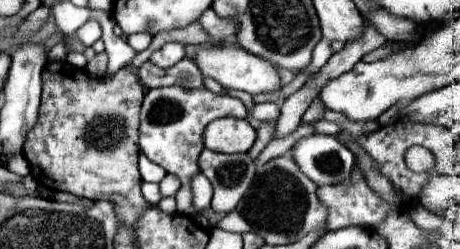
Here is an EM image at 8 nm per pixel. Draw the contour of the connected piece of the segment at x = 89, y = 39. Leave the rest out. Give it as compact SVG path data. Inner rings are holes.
M90 19L90 21L86 21L86 23L76 31L76 35L78 35L78 39L80 39L84 45L88 45L88 47L90 47L94 41L98 41L98 39L100 39L102 31L100 31L98 21Z

